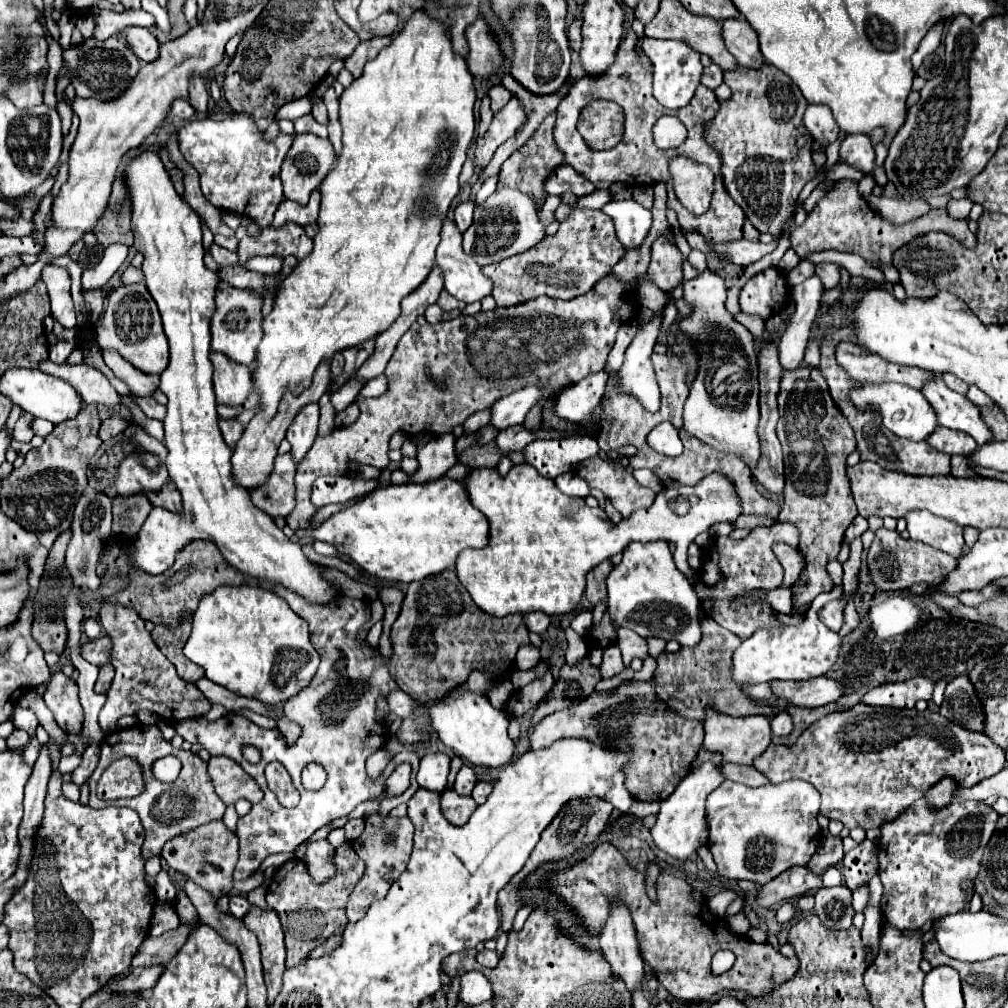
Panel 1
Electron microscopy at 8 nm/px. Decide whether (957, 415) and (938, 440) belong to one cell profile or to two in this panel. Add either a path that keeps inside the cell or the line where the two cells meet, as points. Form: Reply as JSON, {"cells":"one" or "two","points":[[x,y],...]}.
{"cells":"two","points":[[938,425],[948,427],[949,429],[956,429],[957,431],[964,431],[966,434],[971,435],[971,437],[975,439],[978,446]]}

